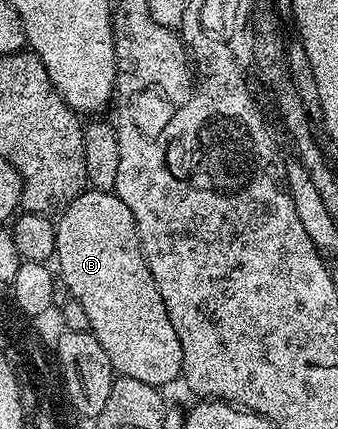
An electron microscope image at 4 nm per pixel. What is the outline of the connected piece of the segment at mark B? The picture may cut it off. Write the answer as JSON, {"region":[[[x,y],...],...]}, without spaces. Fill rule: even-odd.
{"region":[[[86,190],[71,201],[64,212],[55,220],[57,226],[56,263],[61,263],[59,275],[67,286],[70,297],[83,306],[89,319],[89,331],[107,350],[111,366],[117,376],[136,378],[138,382],[147,382],[147,386],[161,390],[164,384],[181,376],[183,350],[179,346],[179,334],[167,318],[167,306],[155,286],[155,278],[141,253],[139,234],[131,210],[112,190]]]}

